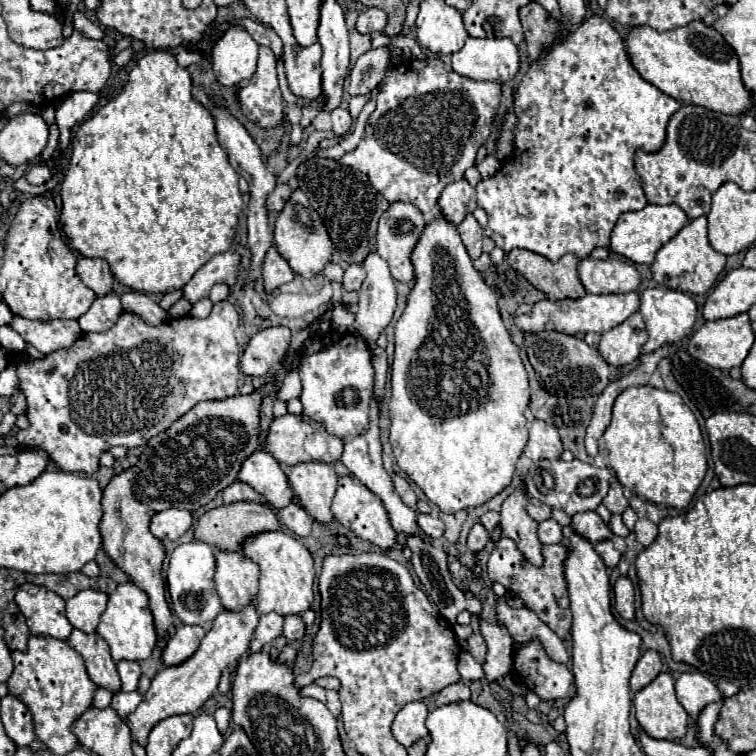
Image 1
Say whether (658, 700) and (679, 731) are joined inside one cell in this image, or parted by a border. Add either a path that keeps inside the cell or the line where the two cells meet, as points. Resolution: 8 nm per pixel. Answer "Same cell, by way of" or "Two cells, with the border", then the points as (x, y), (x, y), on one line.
Same cell, by way of (675, 720)

